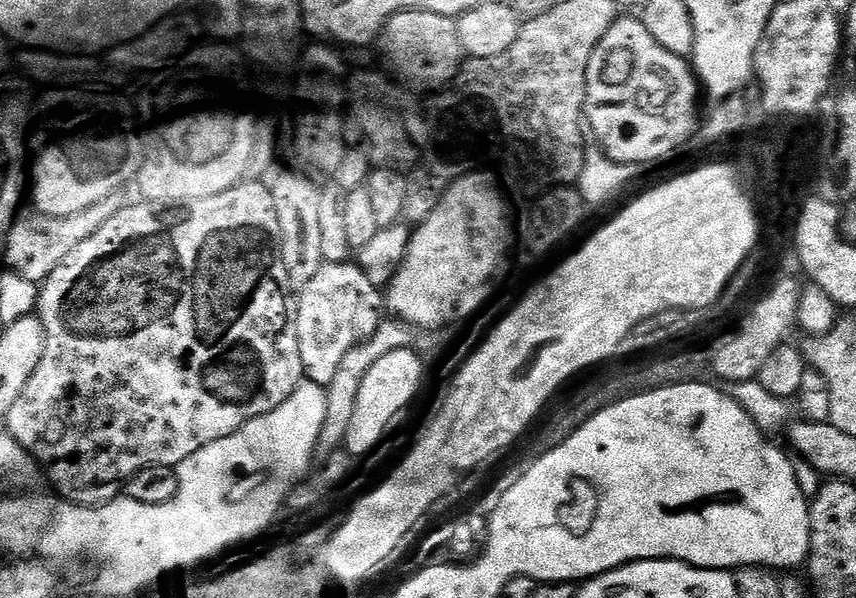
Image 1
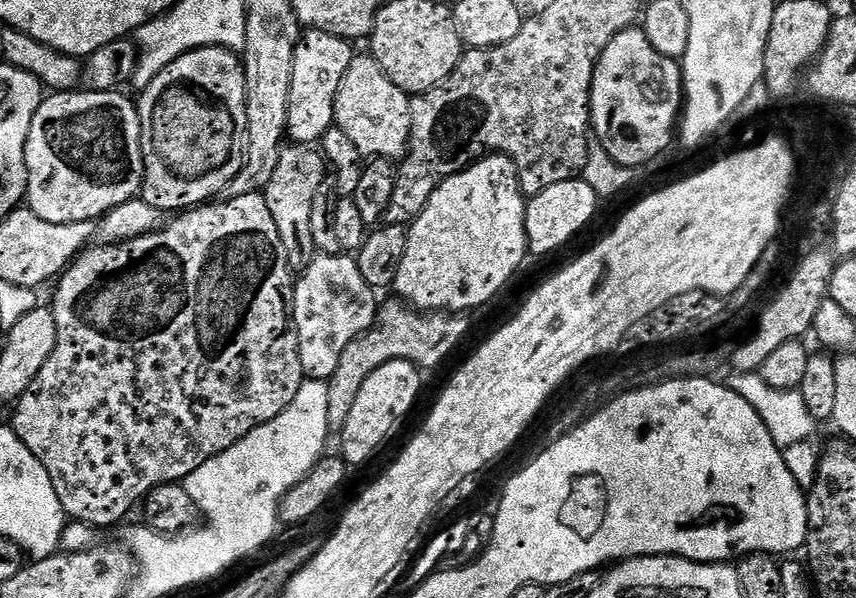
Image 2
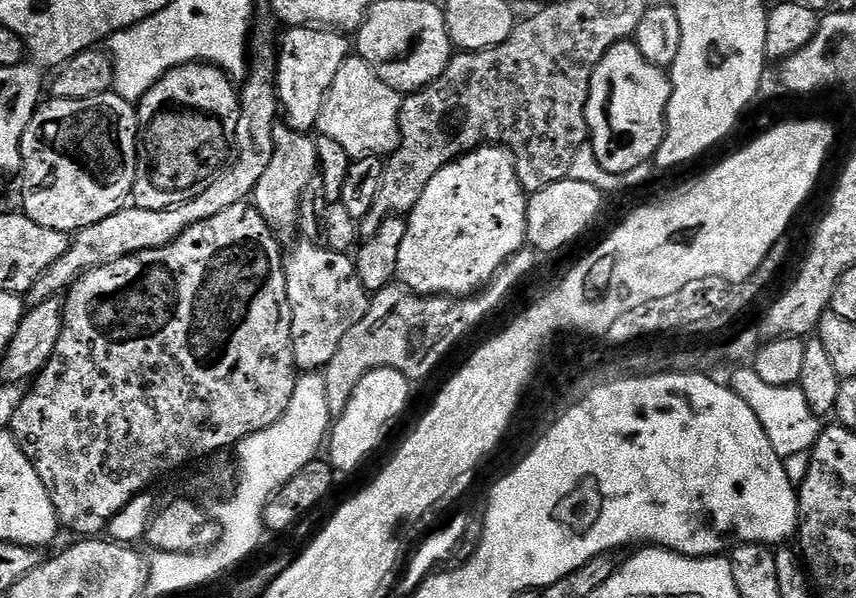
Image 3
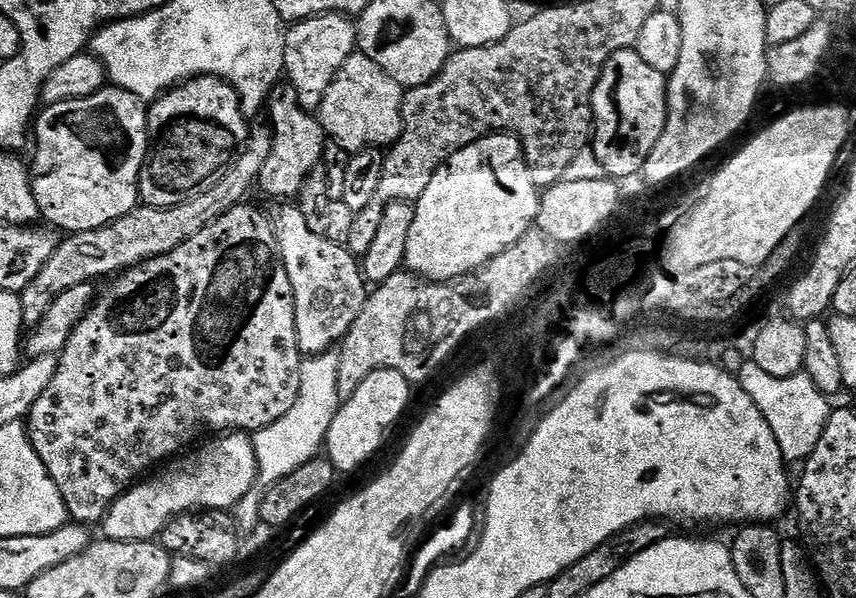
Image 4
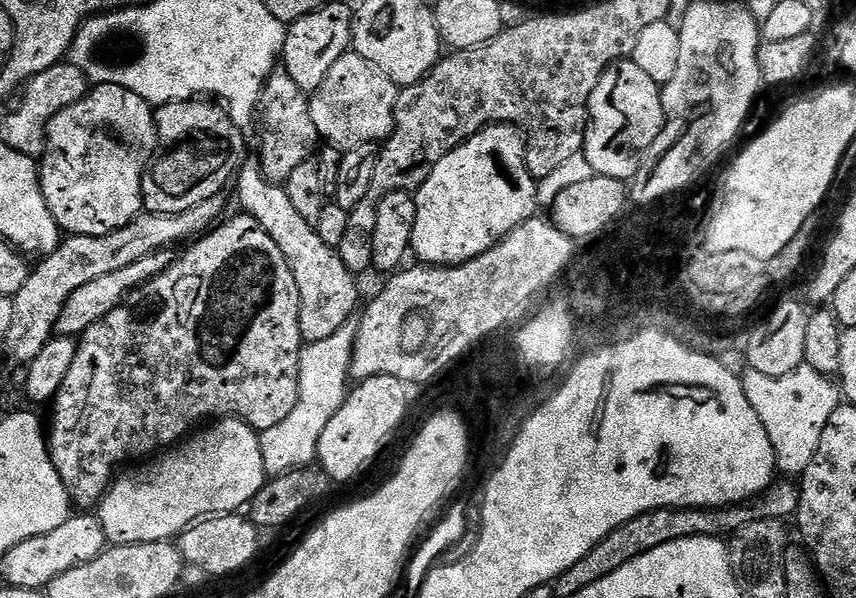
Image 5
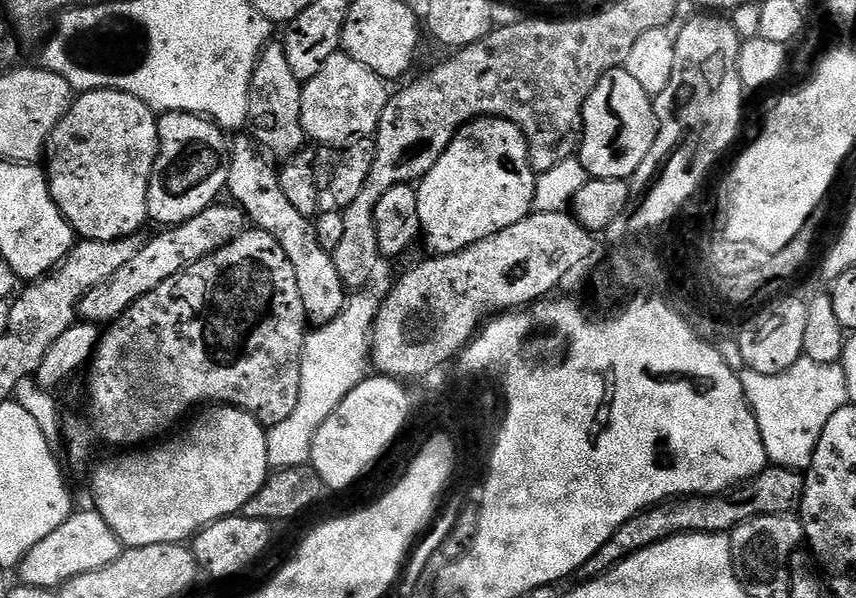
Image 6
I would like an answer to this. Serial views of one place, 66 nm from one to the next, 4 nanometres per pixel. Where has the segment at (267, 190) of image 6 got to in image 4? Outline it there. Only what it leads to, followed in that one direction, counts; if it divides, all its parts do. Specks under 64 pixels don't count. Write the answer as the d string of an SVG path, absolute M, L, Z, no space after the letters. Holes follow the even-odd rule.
M295 203L281 204L284 205L276 213L271 213L270 219L276 234L276 247L280 250L294 290L298 346L305 357L318 356L335 349L350 326L354 326L354 318L358 318L366 306L370 288L365 281L361 261L343 243L335 244L327 240L329 237L325 233L310 230Z

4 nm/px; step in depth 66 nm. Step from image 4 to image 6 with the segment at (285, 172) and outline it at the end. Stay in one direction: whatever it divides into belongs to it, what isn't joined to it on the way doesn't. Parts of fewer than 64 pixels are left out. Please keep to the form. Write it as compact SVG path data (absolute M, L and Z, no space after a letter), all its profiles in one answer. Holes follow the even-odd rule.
M269 42L260 51L260 60L250 78L247 127L252 139L266 146L266 150L271 152L273 157L294 156L305 147L306 137L302 126L302 82L290 68L283 43Z

